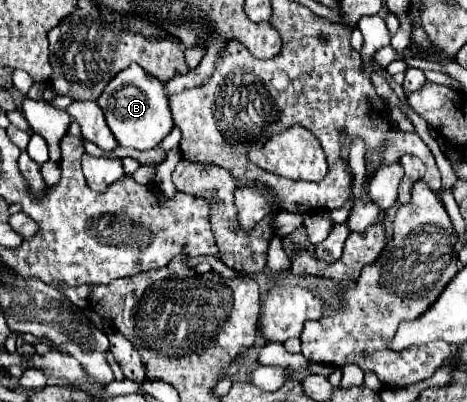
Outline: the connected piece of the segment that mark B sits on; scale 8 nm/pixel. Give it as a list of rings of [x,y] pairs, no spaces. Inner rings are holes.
[[[131,64],[125,70],[121,70],[107,84],[97,104],[105,112],[105,120],[113,136],[117,138],[119,146],[149,150],[149,148],[155,148],[173,130],[173,118],[169,112],[163,84],[151,74],[147,74],[139,64]]]

